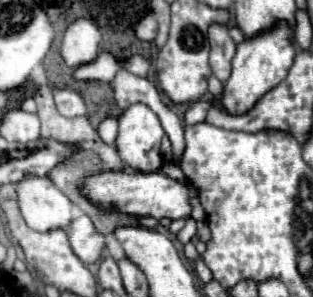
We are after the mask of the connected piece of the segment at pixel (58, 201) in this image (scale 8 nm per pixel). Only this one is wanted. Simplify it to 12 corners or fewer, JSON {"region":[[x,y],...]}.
{"region":[[46,176],[16,184],[32,230],[66,228],[74,204]]}

